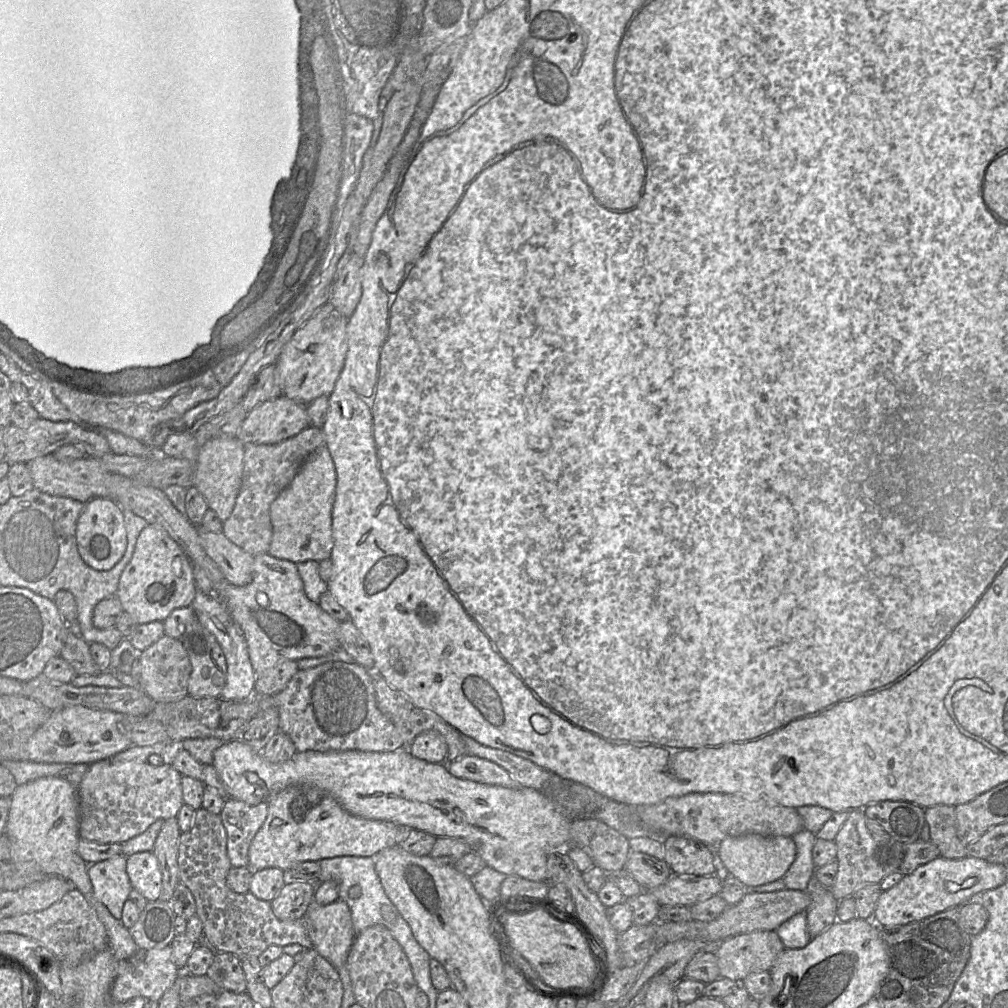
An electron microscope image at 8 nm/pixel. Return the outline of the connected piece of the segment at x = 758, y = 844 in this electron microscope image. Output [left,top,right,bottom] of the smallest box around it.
[716,833,796,886]

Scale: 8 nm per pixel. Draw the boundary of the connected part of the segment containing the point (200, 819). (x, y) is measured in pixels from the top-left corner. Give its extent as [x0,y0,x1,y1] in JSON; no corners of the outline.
[178,808,313,959]

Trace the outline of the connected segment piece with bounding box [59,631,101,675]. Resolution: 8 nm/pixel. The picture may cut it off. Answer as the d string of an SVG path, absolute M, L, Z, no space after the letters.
M69 632L59 657L68 662L74 671L79 674L97 675L101 671L90 653L90 644L82 636Z

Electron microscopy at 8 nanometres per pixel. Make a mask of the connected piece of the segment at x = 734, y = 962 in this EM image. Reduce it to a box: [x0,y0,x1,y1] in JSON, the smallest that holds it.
[714,931,785,983]

